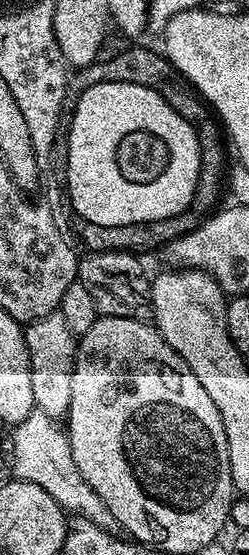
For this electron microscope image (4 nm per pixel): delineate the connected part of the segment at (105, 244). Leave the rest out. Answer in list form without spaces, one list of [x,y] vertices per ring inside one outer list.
[[[167,79],[154,80],[153,86],[159,92],[159,96],[174,111],[181,113],[181,117],[185,117],[185,121],[189,121],[189,125],[197,133],[197,141],[199,142],[199,184],[195,190],[194,209],[182,211],[177,217],[169,217],[161,221],[134,223],[133,225],[121,225],[120,227],[102,227],[101,225],[93,225],[84,219],[76,218],[74,220],[75,231],[79,234],[80,241],[87,246],[86,250],[88,252],[129,251],[144,253],[143,251],[151,251],[154,247],[160,246],[159,248],[162,248],[164,245],[172,243],[174,239],[179,239],[182,235],[187,235],[193,229],[197,229],[201,222],[201,215],[198,215],[195,210],[208,210],[207,212],[210,212],[216,206],[214,203],[219,199],[219,190],[224,190],[225,172],[229,167],[229,162],[227,163],[226,157],[223,156],[225,132],[210,106],[198,94],[188,90],[186,86],[183,86],[184,88],[178,87],[177,84],[170,83]]]

